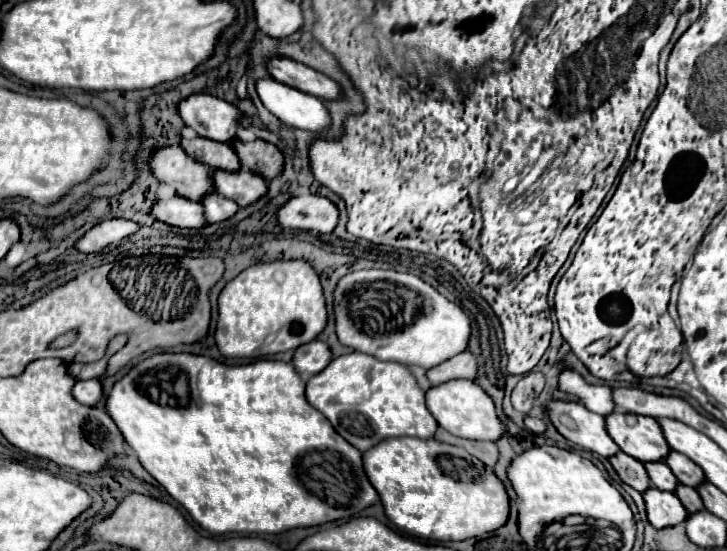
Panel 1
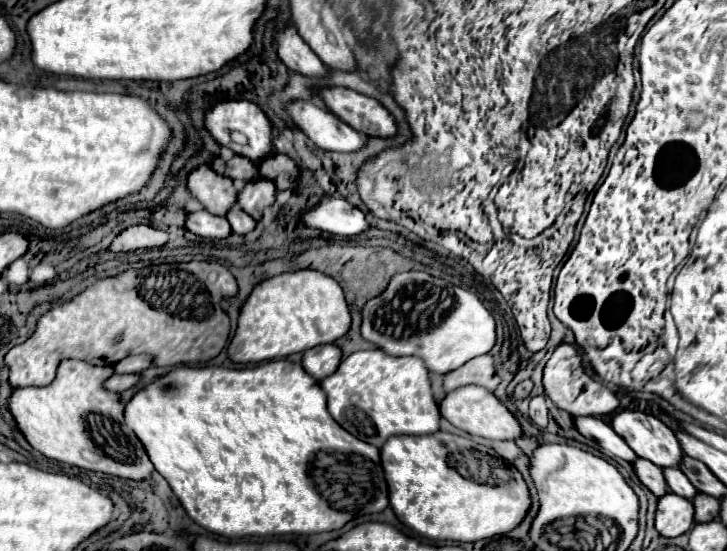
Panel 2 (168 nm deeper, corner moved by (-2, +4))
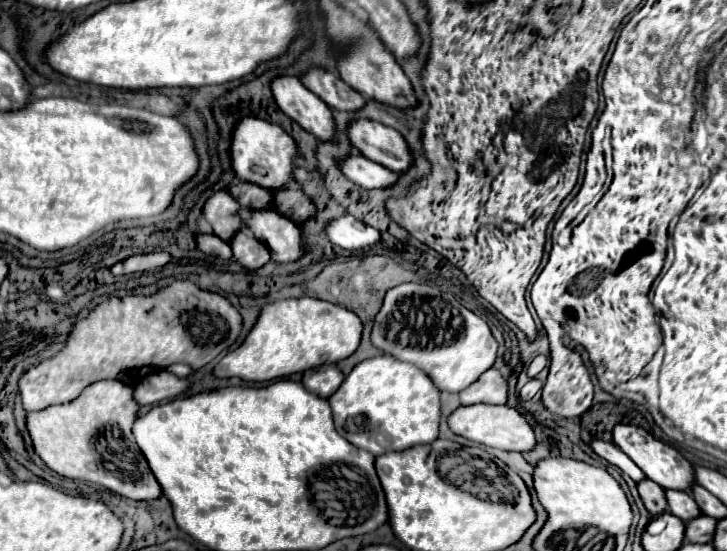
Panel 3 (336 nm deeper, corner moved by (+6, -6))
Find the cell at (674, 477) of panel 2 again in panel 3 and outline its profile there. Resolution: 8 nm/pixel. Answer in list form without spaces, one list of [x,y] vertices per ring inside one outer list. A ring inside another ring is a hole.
[[[666,490],[666,498],[668,498],[668,512],[680,518],[682,522],[690,522],[692,518],[700,516],[700,508],[688,492]]]

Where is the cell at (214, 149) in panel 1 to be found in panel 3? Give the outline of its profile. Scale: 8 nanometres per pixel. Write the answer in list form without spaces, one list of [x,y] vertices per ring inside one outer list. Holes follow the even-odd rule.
[[[240,182],[236,186],[230,186],[228,190],[242,206],[248,206],[250,210],[266,210],[272,208],[272,192],[248,182]]]

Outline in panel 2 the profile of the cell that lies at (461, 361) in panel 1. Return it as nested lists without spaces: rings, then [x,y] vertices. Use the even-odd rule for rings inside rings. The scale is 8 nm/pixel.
[[[488,354],[484,356],[476,356],[472,360],[468,360],[468,364],[444,374],[444,390],[450,392],[450,390],[456,390],[460,386],[466,386],[466,384],[476,384],[476,386],[484,386],[488,388],[490,392],[500,384],[500,378],[496,376],[494,372],[494,362]]]

